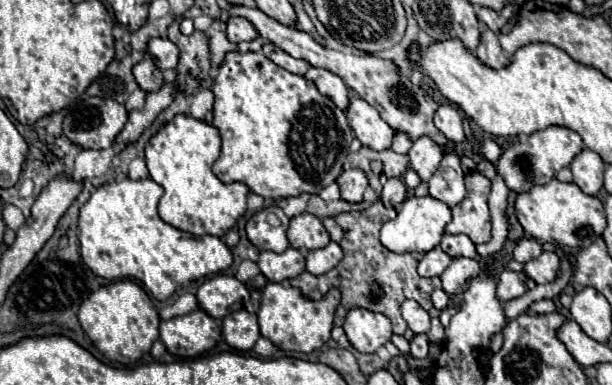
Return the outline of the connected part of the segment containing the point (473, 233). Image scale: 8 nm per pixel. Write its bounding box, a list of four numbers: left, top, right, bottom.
[446,171,490,245]

